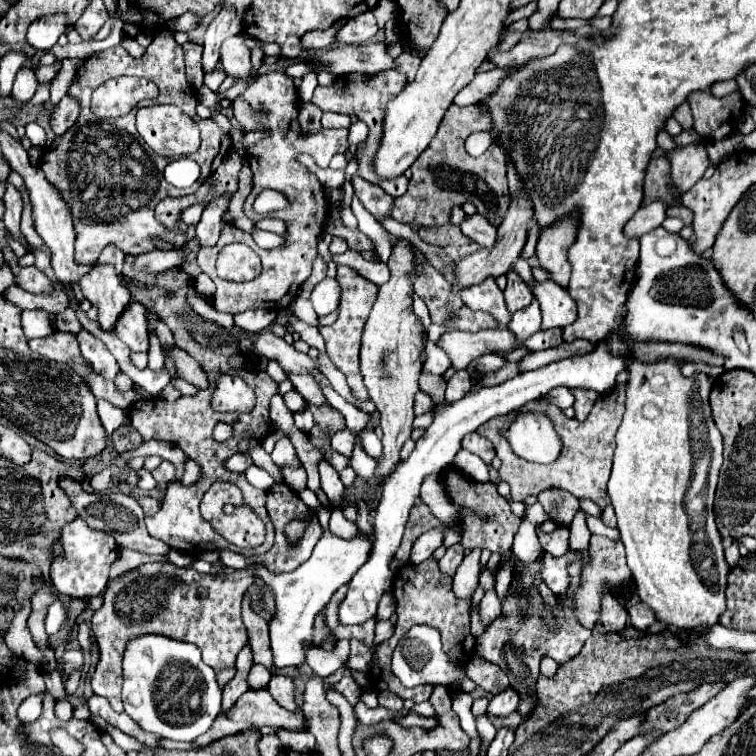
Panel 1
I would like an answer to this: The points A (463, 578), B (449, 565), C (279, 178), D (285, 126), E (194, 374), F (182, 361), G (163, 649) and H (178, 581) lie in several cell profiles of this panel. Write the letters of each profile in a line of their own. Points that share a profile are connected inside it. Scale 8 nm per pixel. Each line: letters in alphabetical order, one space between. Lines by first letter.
A
B
C D
E F
G
H

